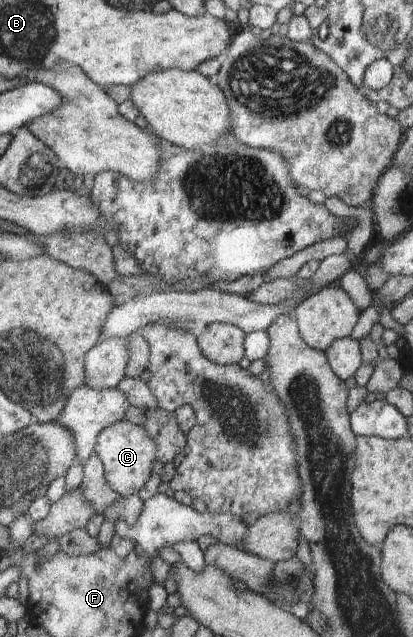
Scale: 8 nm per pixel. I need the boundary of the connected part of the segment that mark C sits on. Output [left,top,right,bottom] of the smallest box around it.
[93,420,157,497]

